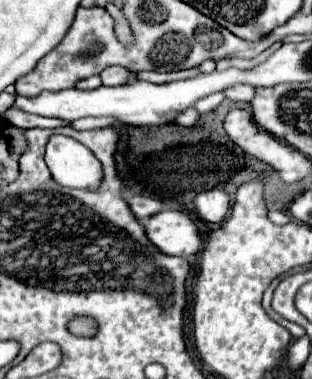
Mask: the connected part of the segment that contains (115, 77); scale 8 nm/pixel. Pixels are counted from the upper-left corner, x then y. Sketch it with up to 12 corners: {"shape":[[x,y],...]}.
{"shape":[[120,65],[106,67],[102,85],[122,85],[134,73]]}

